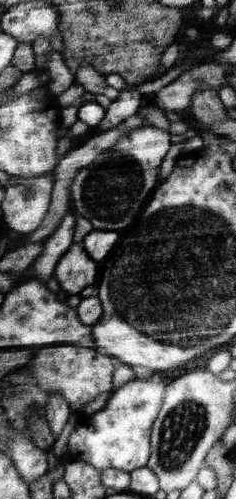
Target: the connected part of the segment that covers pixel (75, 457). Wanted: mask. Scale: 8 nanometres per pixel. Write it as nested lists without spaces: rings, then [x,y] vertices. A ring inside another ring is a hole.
[[[153,375],[151,380],[133,379],[119,389],[112,391],[106,405],[89,415],[80,414],[77,426],[69,438],[60,456],[60,464],[67,462],[89,462],[100,472],[106,469],[120,469],[131,473],[147,465],[151,454],[151,429],[162,407],[164,388],[169,376]]]

